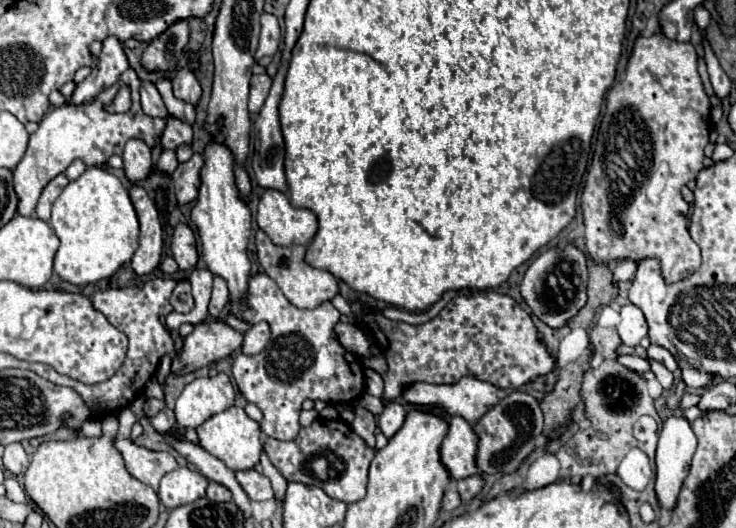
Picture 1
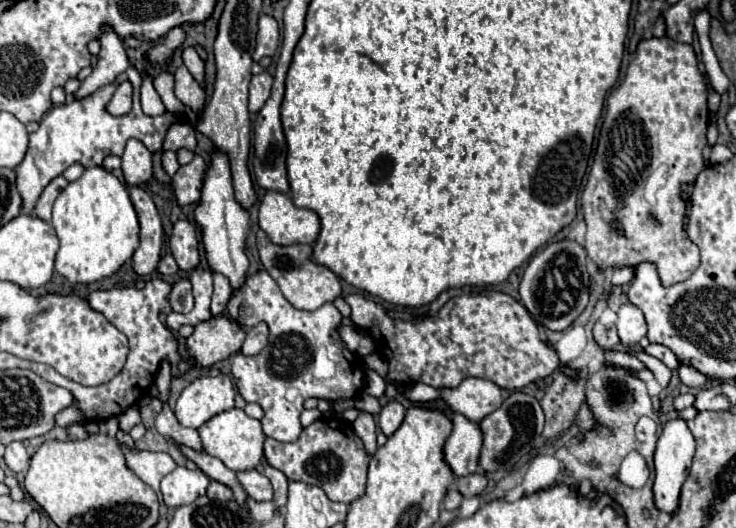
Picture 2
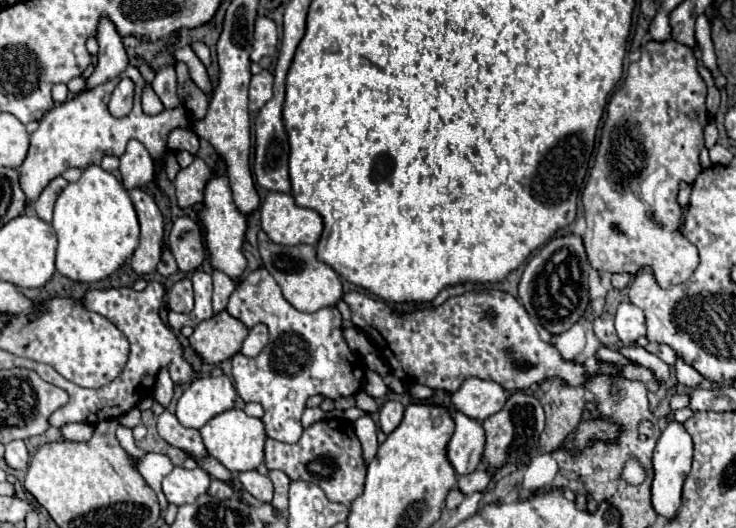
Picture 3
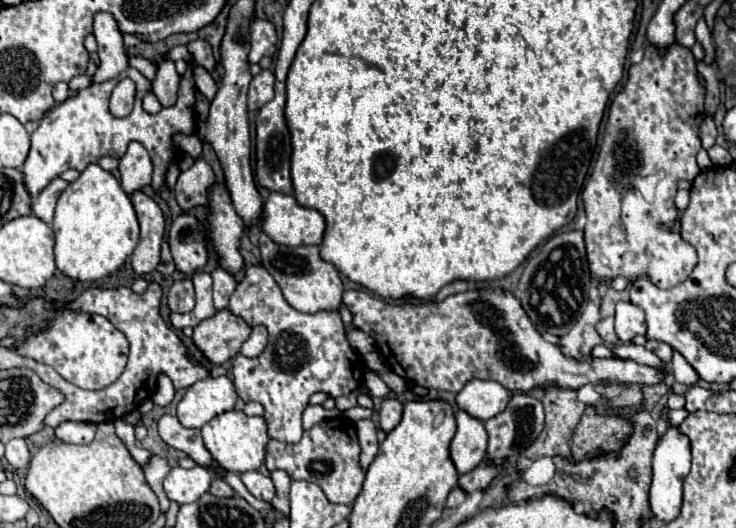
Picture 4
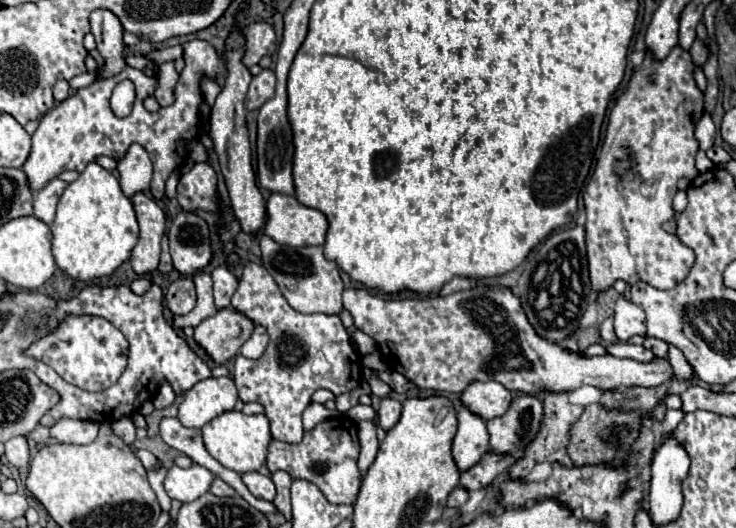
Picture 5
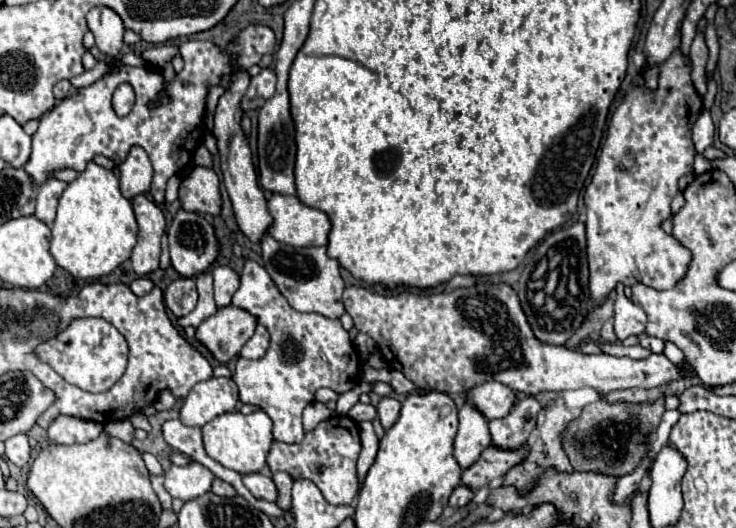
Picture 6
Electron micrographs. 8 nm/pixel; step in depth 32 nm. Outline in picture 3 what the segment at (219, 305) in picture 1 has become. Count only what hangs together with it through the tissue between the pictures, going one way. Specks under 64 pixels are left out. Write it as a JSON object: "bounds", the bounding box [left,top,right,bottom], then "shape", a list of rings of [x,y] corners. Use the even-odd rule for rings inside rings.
{"bounds":[212,270,234,314],"shape":[[[214,270],[212,272],[212,278],[214,278],[214,296],[212,296],[212,310],[214,314],[226,310],[226,304],[228,304],[228,298],[230,294],[234,292],[234,282],[230,278],[226,278],[226,274]]]}

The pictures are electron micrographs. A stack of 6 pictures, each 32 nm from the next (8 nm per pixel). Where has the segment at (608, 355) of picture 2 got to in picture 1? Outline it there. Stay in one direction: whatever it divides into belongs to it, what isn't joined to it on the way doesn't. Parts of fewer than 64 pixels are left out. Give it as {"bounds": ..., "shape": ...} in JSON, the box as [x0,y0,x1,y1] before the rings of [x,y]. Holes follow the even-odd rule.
{"bounds":[618,355,650,374],"shape":[[[618,355],[618,362],[622,365],[634,370],[635,372],[642,374],[644,372],[650,371],[650,365],[647,360],[640,358],[635,355]]]}

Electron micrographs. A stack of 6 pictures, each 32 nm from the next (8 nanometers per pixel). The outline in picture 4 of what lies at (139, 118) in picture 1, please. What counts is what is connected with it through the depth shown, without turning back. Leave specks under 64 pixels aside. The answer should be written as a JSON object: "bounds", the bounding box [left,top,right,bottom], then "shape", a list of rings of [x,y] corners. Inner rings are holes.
{"bounds":[20,66,196,198],"shape":[[[128,66],[118,78],[106,80],[102,84],[92,84],[92,86],[76,92],[72,98],[64,100],[62,104],[56,104],[50,112],[46,112],[46,116],[40,120],[38,130],[32,134],[30,154],[20,168],[20,172],[24,174],[26,192],[34,198],[48,186],[50,180],[60,176],[64,170],[76,168],[78,172],[82,172],[88,164],[98,164],[102,156],[122,158],[128,148],[128,142],[132,142],[132,140],[138,140],[148,150],[148,154],[154,162],[152,188],[156,192],[160,192],[168,166],[172,162],[178,162],[178,158],[182,156],[182,150],[172,146],[172,136],[176,132],[184,132],[184,134],[196,132],[196,122],[194,122],[196,86],[194,86],[194,78],[192,78],[192,70],[188,68],[186,76],[180,80],[178,102],[172,108],[162,108],[158,114],[148,114],[142,108],[142,96],[150,88],[152,88],[152,82],[146,80],[136,68]],[[122,78],[130,78],[136,84],[136,102],[134,102],[134,110],[126,118],[116,118],[108,110],[108,100],[110,100],[114,86]]]}

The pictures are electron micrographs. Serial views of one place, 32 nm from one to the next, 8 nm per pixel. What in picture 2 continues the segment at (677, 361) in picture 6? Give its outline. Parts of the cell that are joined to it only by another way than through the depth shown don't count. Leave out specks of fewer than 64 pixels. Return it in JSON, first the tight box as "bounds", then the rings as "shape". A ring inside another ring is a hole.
{"bounds":[678,366,708,388],"shape":[[[680,366],[678,372],[680,372],[682,384],[686,384],[688,388],[702,388],[708,382],[708,376],[702,378],[702,374],[698,370],[694,370],[692,366]]]}

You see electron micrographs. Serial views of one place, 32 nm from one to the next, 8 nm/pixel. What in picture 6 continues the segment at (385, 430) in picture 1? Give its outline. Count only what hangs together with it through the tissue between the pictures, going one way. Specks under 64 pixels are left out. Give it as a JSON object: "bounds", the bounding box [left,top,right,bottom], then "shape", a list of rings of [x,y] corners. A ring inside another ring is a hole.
{"bounds":[378,398,400,430],"shape":[[[382,398],[380,404],[378,404],[378,418],[384,426],[384,430],[388,430],[400,416],[400,402],[394,400],[394,398]]]}

